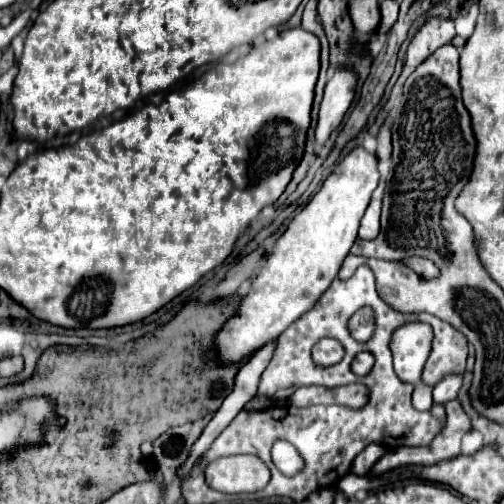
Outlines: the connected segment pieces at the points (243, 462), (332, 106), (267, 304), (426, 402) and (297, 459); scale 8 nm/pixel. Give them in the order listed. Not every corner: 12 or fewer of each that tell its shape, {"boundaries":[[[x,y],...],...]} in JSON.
{"boundaries":[[[254,455],[206,467],[216,491],[260,491],[270,469]],[[336,71],[326,83],[314,131],[318,145],[340,125],[356,91],[356,75]],[[352,149],[218,331],[236,363],[314,307],[356,241],[378,157]],[[418,381],[414,389],[414,407],[432,407],[432,387]],[[276,439],[272,461],[284,475],[304,467],[292,443]]]}

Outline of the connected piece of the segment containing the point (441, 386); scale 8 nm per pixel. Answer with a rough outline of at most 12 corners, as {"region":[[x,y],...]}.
{"region":[[448,375],[438,381],[434,393],[442,393],[444,405],[450,399],[456,399],[462,387],[464,375]]}

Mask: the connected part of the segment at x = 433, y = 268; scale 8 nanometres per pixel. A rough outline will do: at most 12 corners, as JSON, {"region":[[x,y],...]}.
{"region":[[424,257],[404,259],[420,277],[432,279],[438,275],[438,265]]}

